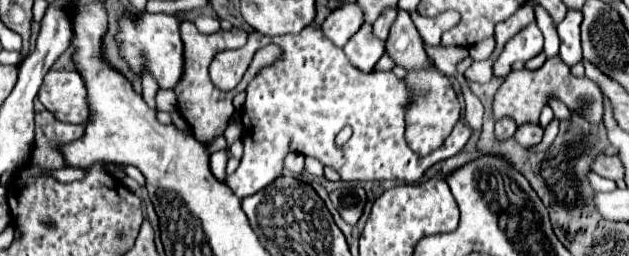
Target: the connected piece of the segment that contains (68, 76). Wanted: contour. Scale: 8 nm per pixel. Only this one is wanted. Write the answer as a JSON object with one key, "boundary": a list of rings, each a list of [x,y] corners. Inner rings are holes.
{"boundary":[[[50,70],[44,76],[38,98],[60,122],[88,124],[92,116],[88,106],[88,90],[78,72]]]}

